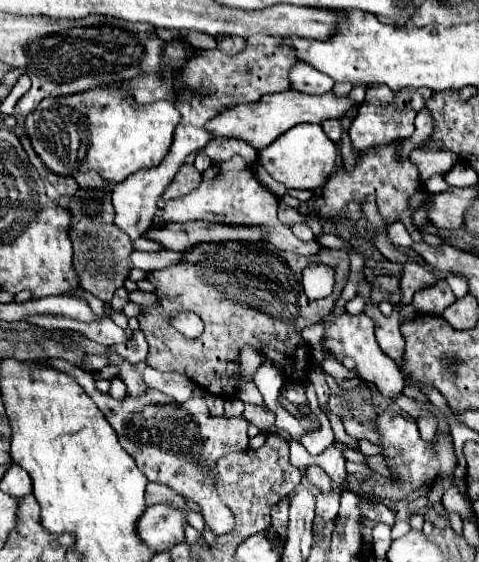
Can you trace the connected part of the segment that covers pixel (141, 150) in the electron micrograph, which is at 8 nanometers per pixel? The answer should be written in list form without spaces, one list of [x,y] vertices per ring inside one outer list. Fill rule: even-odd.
[[[101,87],[67,97],[49,97],[29,113],[25,131],[45,167],[61,177],[93,169],[109,183],[121,183],[139,169],[157,167],[169,153],[181,115],[171,101],[155,101],[143,109],[131,109],[123,95],[131,97],[127,87]]]

